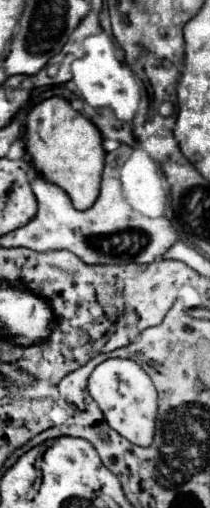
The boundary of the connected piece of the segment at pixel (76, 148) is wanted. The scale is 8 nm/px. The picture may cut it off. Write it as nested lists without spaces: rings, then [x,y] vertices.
[[[63,97],[45,99],[45,101],[37,103],[27,115],[27,121],[25,121],[25,149],[31,157],[33,167],[37,169],[37,173],[43,179],[61,187],[71,197],[73,207],[79,209],[79,211],[89,209],[99,197],[99,181],[101,181],[101,171],[103,171],[103,163],[105,163],[105,151],[103,151],[101,143],[103,143],[103,139],[101,139],[99,129],[87,117],[77,113]]]

